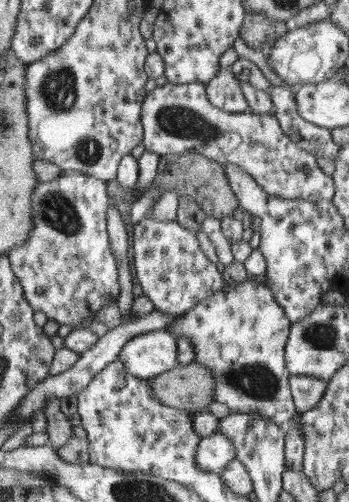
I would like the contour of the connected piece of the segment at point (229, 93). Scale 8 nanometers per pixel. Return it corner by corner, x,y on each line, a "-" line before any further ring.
228,68
221,69
206,85
207,97
212,105
230,113
249,111
250,105
242,93
241,81

